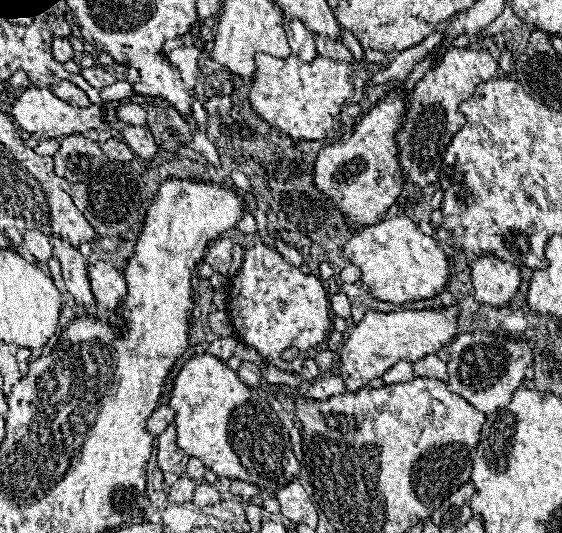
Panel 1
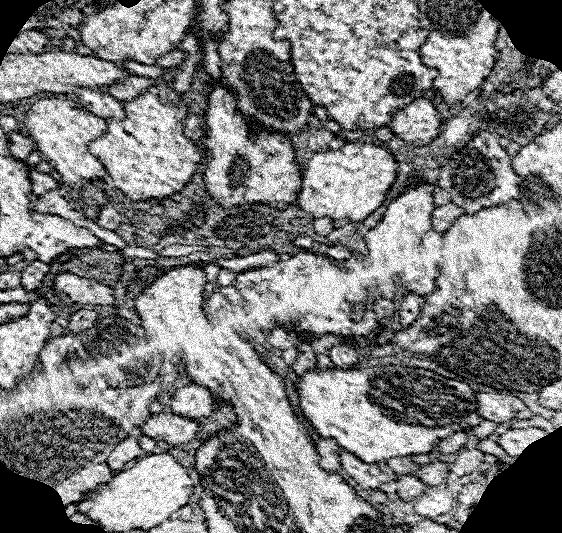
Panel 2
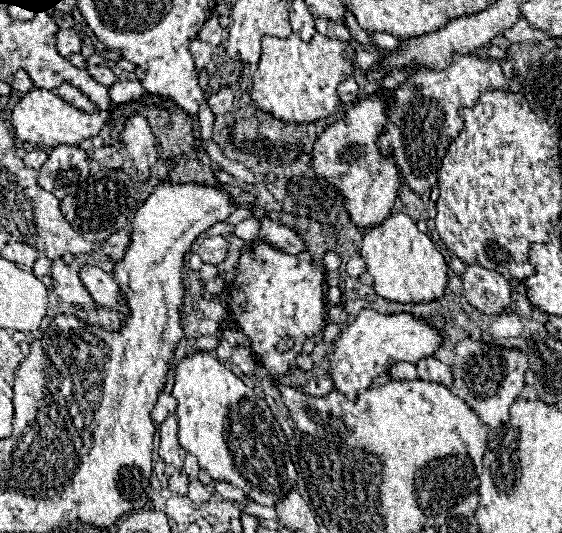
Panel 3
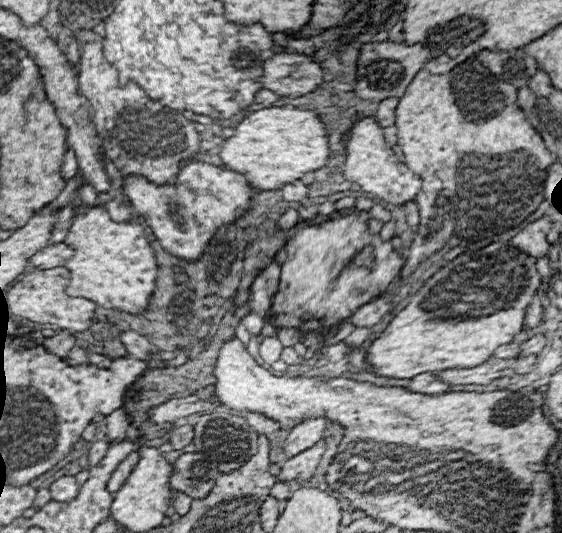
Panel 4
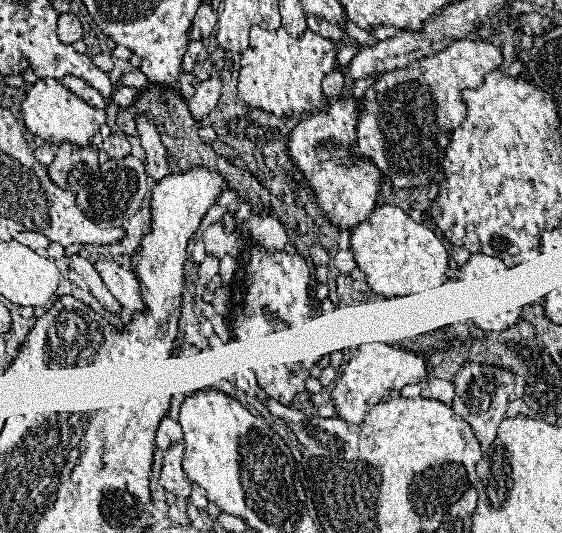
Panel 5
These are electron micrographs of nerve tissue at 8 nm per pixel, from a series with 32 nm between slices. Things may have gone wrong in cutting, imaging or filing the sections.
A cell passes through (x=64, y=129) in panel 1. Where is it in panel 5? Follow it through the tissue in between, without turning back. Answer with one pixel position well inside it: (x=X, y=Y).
(x=49, y=110)

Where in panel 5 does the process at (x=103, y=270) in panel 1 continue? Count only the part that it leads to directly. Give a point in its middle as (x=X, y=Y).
(x=123, y=284)

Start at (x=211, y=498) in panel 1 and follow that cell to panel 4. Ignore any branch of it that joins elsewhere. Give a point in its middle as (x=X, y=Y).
(x=534, y=344)

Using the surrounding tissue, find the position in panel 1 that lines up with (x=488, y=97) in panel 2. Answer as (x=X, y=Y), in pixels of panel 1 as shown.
(x=557, y=331)

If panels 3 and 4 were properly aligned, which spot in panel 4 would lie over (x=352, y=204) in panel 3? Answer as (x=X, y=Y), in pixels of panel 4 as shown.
(x=223, y=210)

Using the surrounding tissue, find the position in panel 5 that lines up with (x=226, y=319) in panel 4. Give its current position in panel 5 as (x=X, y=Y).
(x=247, y=177)

